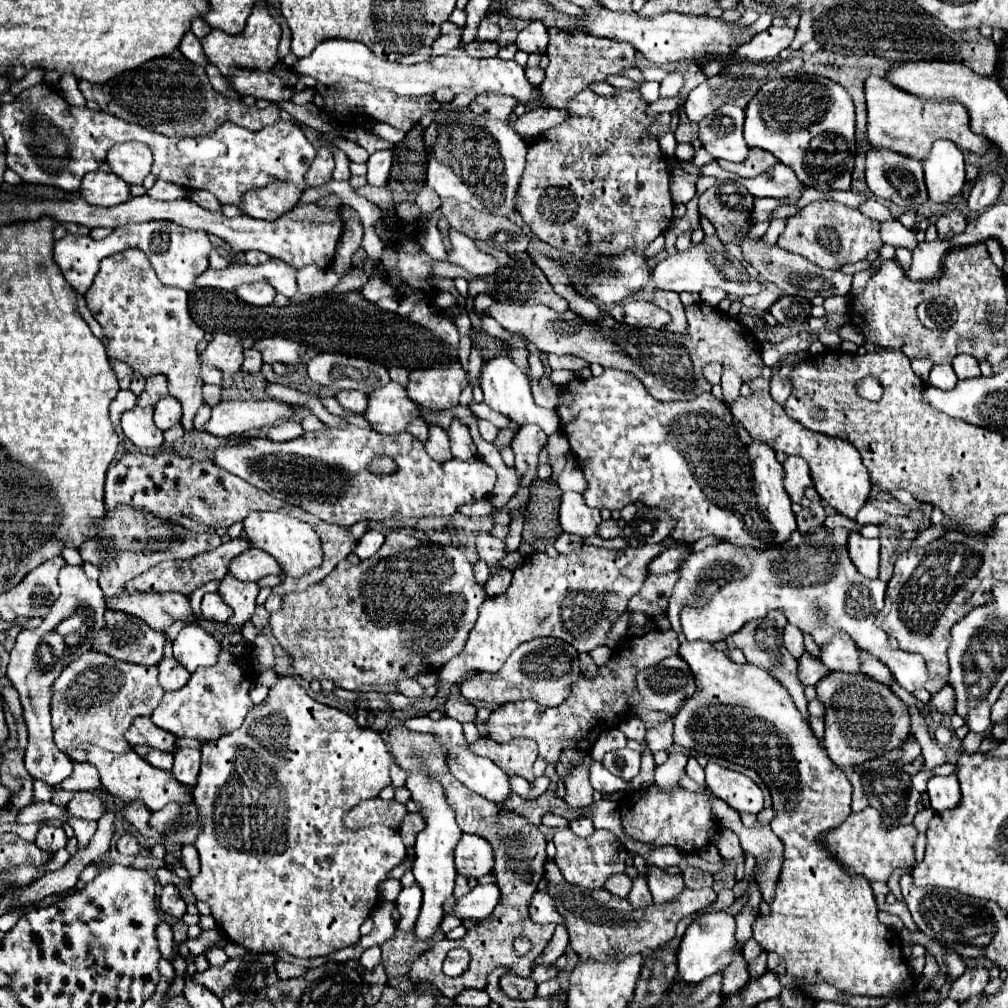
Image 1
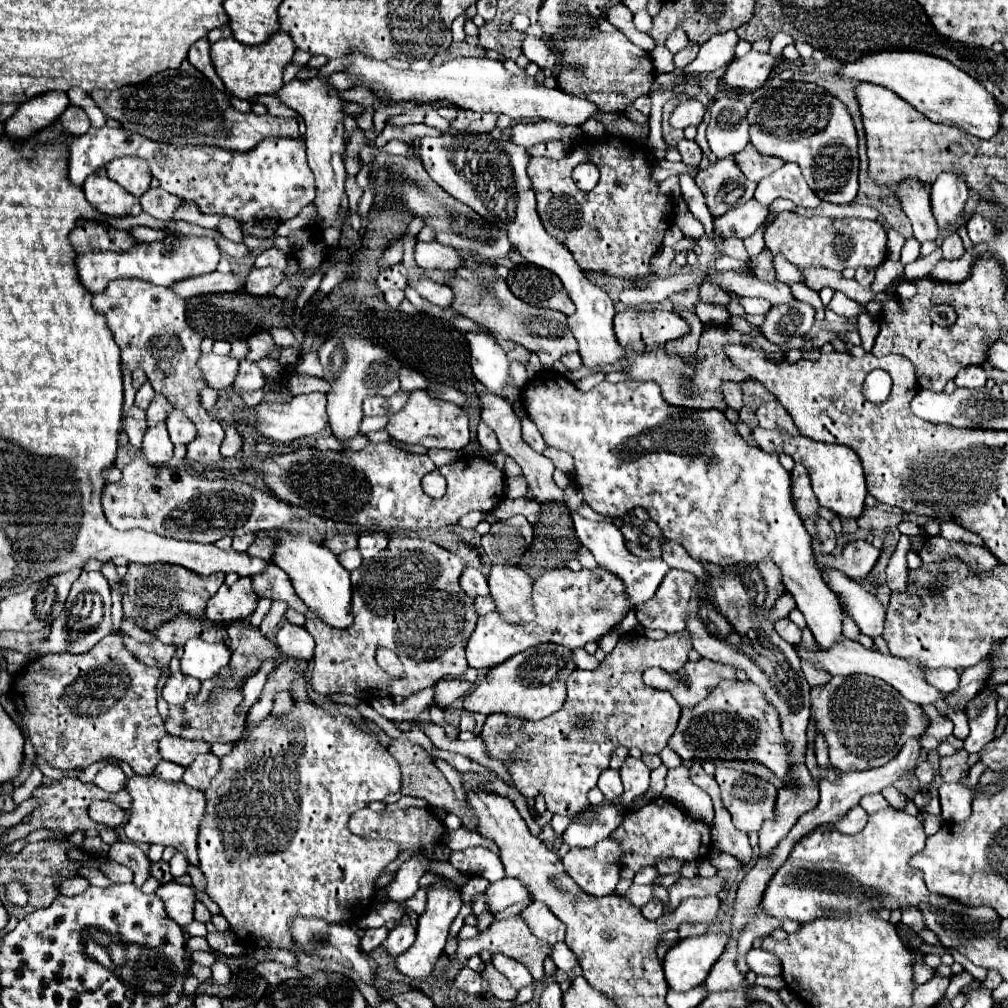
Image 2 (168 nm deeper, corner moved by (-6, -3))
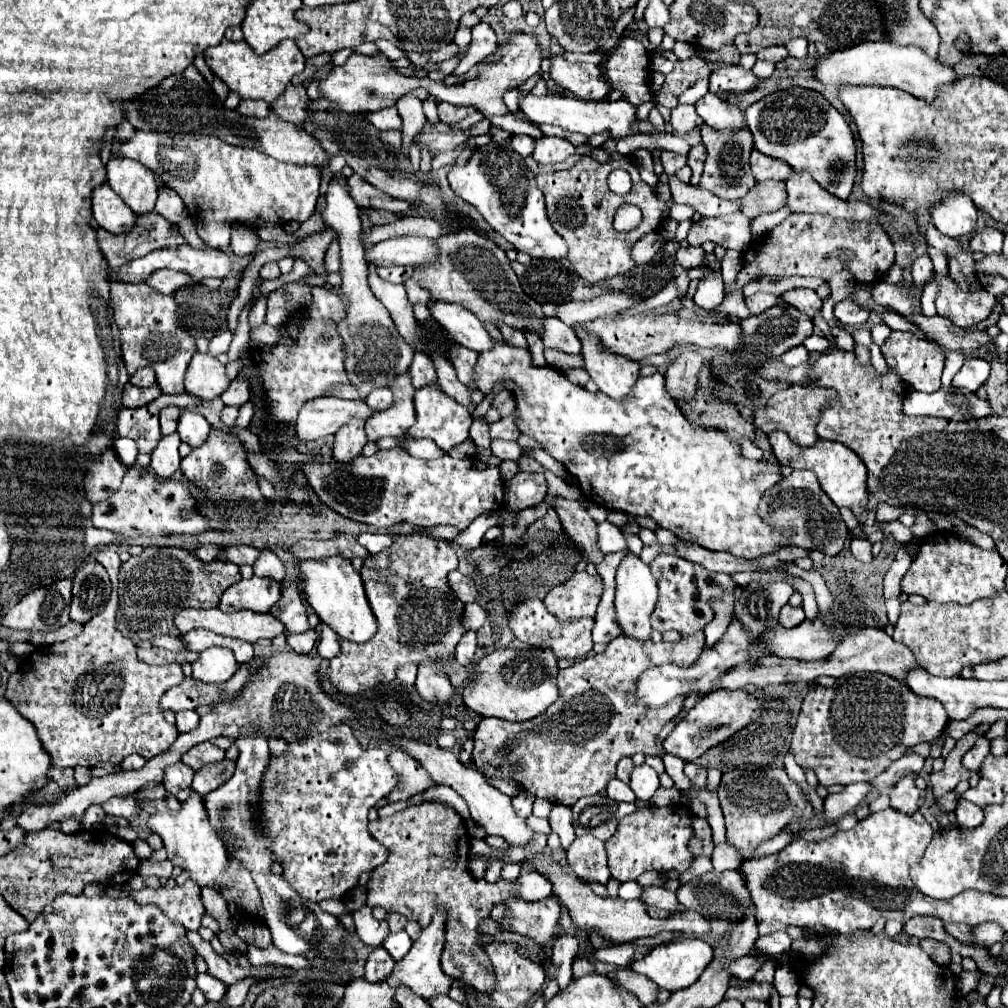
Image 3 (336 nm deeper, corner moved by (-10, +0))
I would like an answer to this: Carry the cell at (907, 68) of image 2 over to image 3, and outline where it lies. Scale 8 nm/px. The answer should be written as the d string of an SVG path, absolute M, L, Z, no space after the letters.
M868 42L858 44L856 48L848 48L844 52L832 52L818 60L816 78L822 84L852 84L852 86L892 86L900 88L926 104L932 104L938 98L940 88L956 82L960 76L954 68L944 66L936 58L928 56L920 46L902 46L894 42Z

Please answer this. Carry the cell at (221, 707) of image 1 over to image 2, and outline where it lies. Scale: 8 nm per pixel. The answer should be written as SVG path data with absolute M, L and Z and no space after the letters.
M240 689L232 691L222 691L218 697L206 703L198 703L196 699L186 701L180 707L170 705L170 713L166 719L166 731L174 737L190 739L190 741L206 741L206 743L236 743L242 729L244 729L244 719L246 715L236 715L234 709L240 705L242 693Z

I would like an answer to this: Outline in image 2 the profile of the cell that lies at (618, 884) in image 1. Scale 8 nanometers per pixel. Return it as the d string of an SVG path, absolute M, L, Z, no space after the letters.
M632 885L624 897L634 907L644 907L644 903L648 903L648 899L654 899L654 891L652 891L652 885Z

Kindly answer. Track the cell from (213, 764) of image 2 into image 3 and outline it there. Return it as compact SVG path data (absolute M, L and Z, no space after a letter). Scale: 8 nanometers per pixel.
M222 760L222 762L204 764L204 766L194 774L192 788L194 788L200 796L206 796L206 794L214 792L216 788L220 788L226 780L230 780L234 768L236 768L236 764L234 764L232 760Z

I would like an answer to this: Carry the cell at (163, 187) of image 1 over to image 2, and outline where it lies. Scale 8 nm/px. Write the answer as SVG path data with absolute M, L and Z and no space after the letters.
M160 187L146 191L140 197L140 201L142 201L142 209L158 221L170 221L174 217L174 211L182 205L182 201L176 195L170 195Z

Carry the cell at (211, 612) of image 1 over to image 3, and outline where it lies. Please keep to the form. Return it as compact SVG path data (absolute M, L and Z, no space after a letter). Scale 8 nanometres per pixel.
M252 576L248 580L240 580L226 588L220 600L222 612L232 610L252 610L252 612L270 612L270 608L280 600L282 588L278 582L270 578Z

